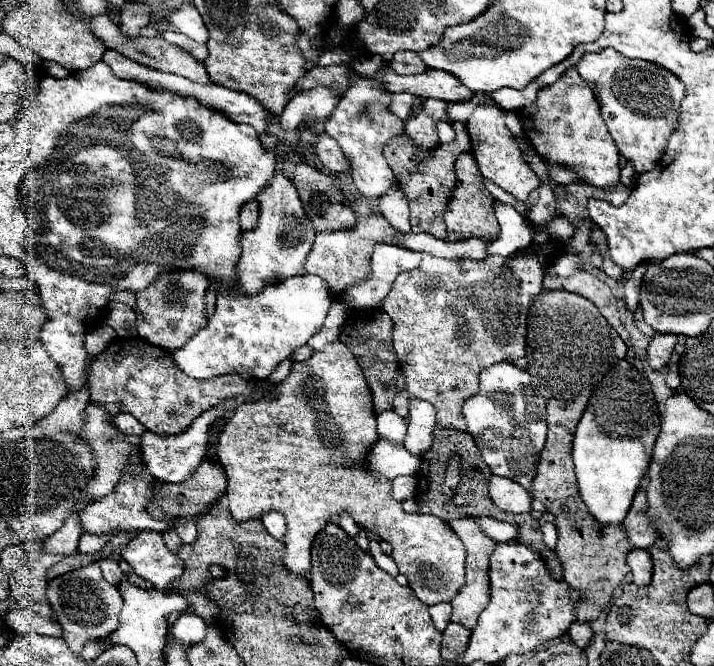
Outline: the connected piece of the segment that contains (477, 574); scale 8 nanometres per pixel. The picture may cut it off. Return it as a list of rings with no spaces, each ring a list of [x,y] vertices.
[[[458,518],[458,520],[450,520],[448,522],[450,528],[458,534],[458,538],[464,542],[466,546],[466,584],[464,588],[456,594],[456,598],[452,600],[452,616],[450,622],[460,622],[466,628],[474,628],[476,620],[480,616],[480,612],[488,606],[490,600],[490,578],[488,578],[488,566],[490,566],[490,556],[496,548],[496,542],[492,538],[488,538],[480,526],[476,524],[474,518]]]

